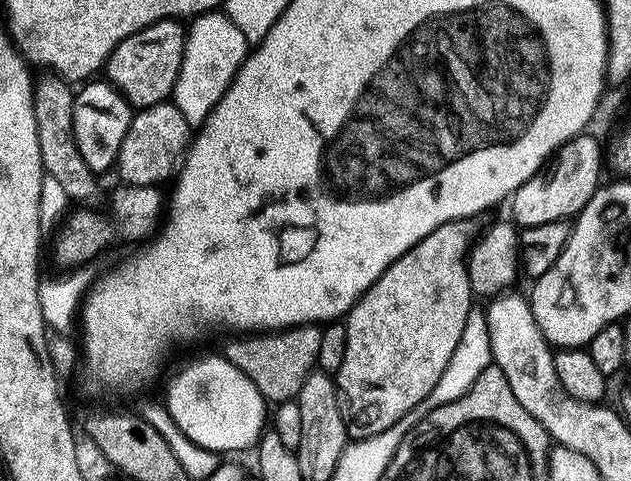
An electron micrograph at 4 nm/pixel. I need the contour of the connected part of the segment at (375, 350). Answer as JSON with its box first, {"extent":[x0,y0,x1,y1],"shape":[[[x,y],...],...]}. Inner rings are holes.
{"extent":[335,220,478,441],"shape":[[[473,220],[448,222],[431,232],[427,240],[391,264],[347,315],[347,357],[343,360],[343,368],[335,375],[335,382],[352,441],[370,439],[375,433],[387,432],[387,428],[399,424],[399,420],[423,404],[423,400],[435,392],[435,384],[443,380],[443,372],[447,372],[451,356],[455,356],[459,340],[463,340],[467,320],[475,312],[467,255],[478,237],[477,225]]]}

